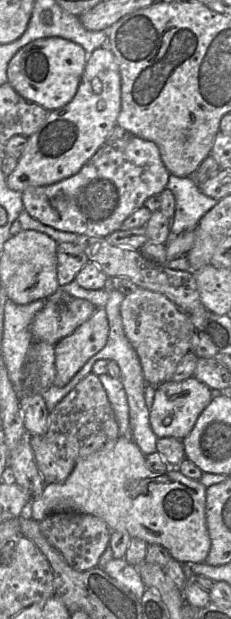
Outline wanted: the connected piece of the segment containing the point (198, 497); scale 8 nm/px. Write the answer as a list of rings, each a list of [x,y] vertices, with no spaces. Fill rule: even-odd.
[[[120,435],[115,442],[79,459],[64,482],[45,484],[42,493],[32,498],[26,514],[38,522],[56,512],[90,514],[102,519],[110,531],[126,531],[131,538],[162,546],[181,564],[204,563],[211,546],[205,516],[206,487],[199,480],[184,476],[177,468],[154,472],[145,459],[129,435]]]

